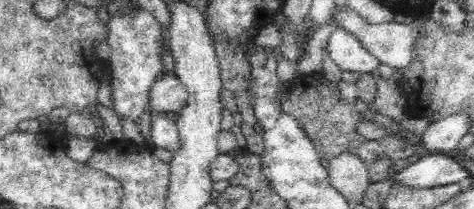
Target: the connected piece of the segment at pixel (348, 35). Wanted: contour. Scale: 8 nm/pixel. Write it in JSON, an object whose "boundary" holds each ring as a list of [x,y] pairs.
{"boundary":[[[336,28],[327,39],[327,51],[341,71],[376,75],[381,61],[352,32]]]}

